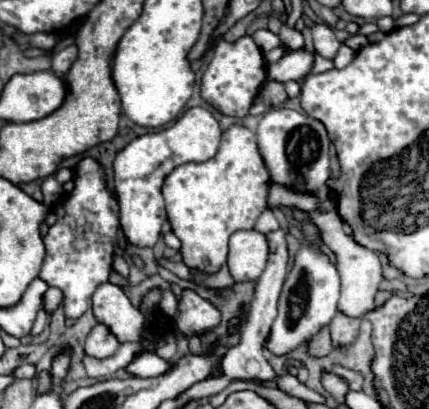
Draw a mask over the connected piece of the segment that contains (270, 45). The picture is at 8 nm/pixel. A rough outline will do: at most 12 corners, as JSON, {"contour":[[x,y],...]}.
{"contour":[[258,29],[254,33],[258,45],[264,51],[280,45],[278,35],[270,29]]}

